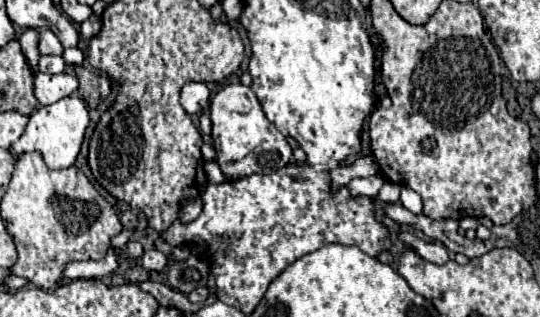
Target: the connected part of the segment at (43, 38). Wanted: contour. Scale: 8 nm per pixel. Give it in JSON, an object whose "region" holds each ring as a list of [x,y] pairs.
{"region":[[[42,30],[40,32],[40,42],[38,42],[41,55],[59,55],[63,54],[64,48],[52,30]]]}

